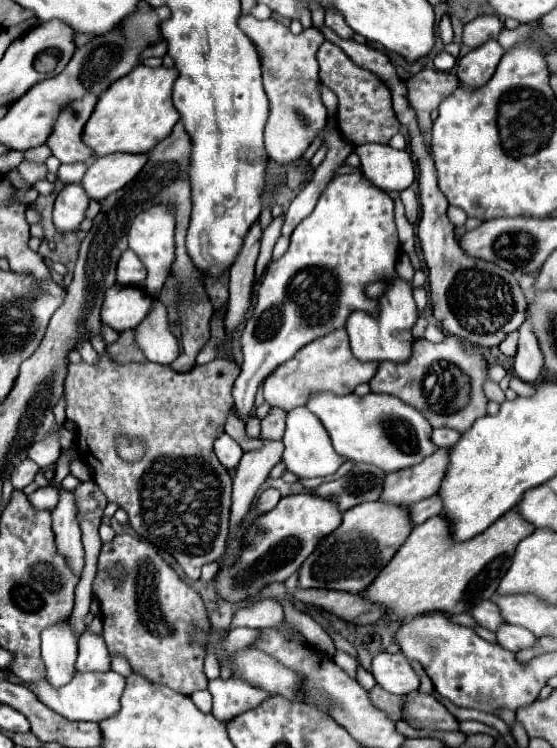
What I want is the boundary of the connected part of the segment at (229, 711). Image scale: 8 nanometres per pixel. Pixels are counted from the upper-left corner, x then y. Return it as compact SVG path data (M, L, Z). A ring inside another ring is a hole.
M231 676L227 680L211 680L209 692L213 696L213 716L221 722L233 720L239 714L257 708L263 700L267 700L271 694L267 690L261 690L241 676Z

